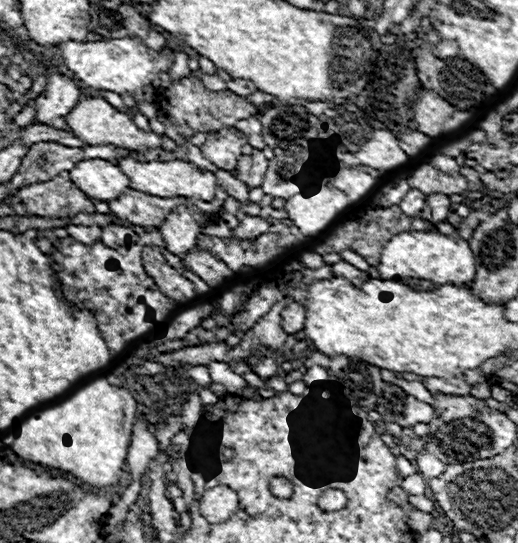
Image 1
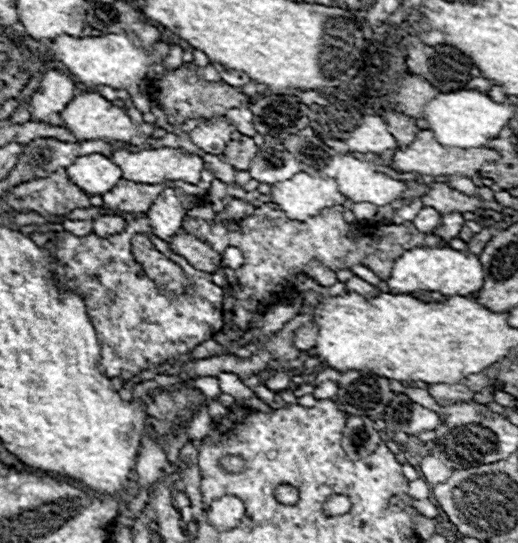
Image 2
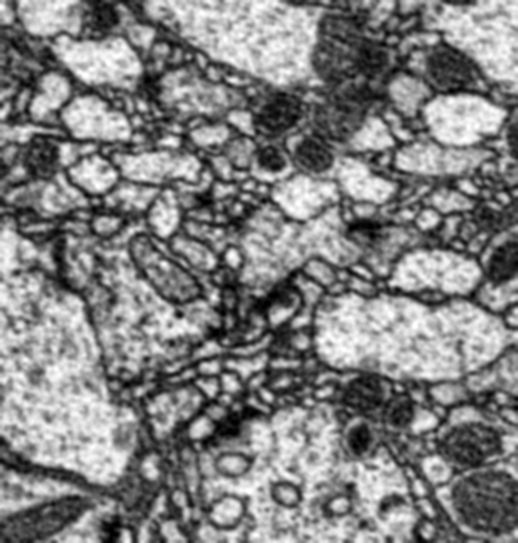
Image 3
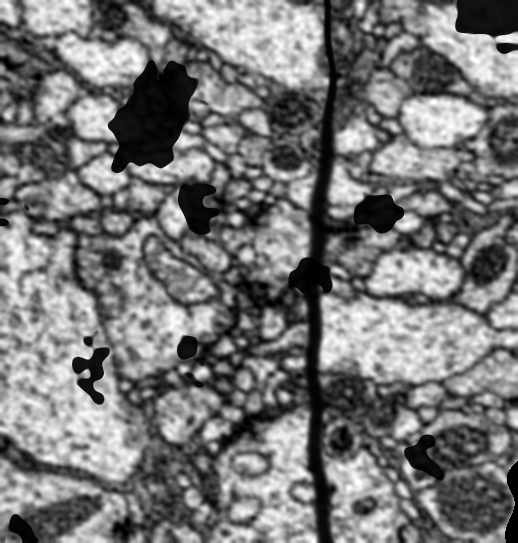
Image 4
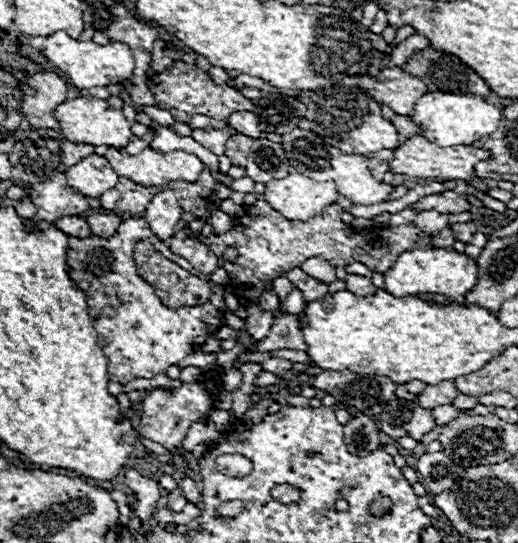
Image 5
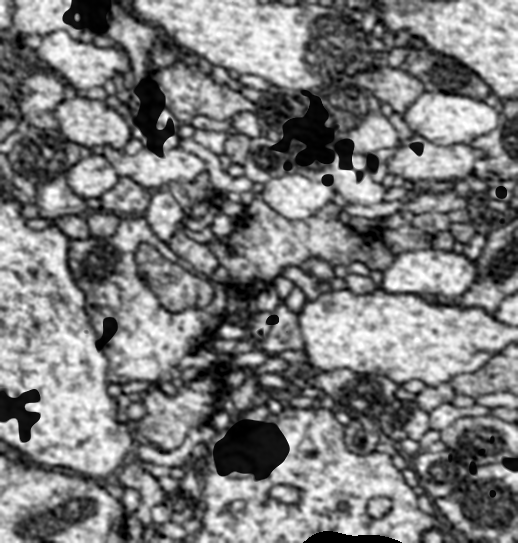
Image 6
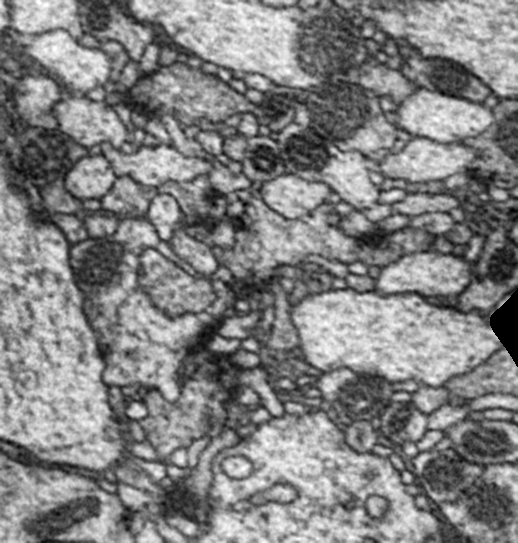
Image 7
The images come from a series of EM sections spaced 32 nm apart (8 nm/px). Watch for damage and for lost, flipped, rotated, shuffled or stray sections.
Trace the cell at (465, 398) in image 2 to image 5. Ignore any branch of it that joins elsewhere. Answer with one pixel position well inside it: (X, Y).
(443, 394)

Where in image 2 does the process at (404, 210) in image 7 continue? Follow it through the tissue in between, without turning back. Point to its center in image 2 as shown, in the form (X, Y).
(445, 199)

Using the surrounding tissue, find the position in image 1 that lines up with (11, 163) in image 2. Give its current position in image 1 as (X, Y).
(13, 166)

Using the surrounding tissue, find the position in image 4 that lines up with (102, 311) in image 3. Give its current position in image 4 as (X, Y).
(112, 310)

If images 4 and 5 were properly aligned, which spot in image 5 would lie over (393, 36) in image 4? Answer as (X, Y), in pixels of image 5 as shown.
(406, 35)

